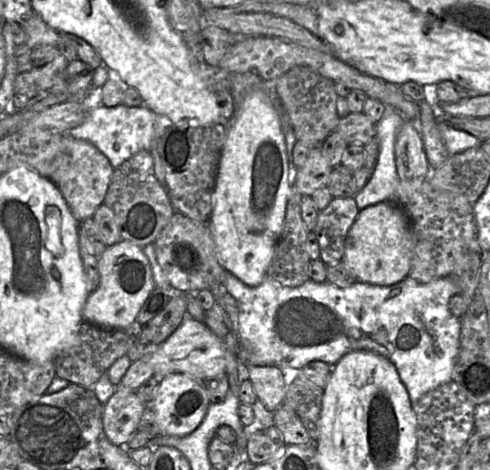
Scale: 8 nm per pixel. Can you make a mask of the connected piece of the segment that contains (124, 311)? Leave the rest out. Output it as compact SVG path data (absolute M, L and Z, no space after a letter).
M121 240L107 247L98 258L98 271L100 282L84 305L83 319L105 328L125 330L136 321L137 314L155 287L150 263L142 247Z

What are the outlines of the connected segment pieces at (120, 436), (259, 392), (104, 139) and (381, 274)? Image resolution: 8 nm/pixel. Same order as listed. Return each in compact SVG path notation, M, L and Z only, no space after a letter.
M117 389L110 399L103 405L102 422L105 434L114 445L124 447L137 432L137 428L147 405L143 403L136 391Z
M249 366L248 376L257 399L275 412L283 404L287 388L282 370L276 366Z
M123 103L114 107L98 106L89 110L87 118L67 134L78 140L85 140L97 147L109 160L114 169L132 158L141 150L151 150L158 137L167 130L167 118L159 117L145 104L129 107Z
M392 201L360 210L346 237L343 261L360 282L392 286L407 278L411 270L411 235L403 210Z

